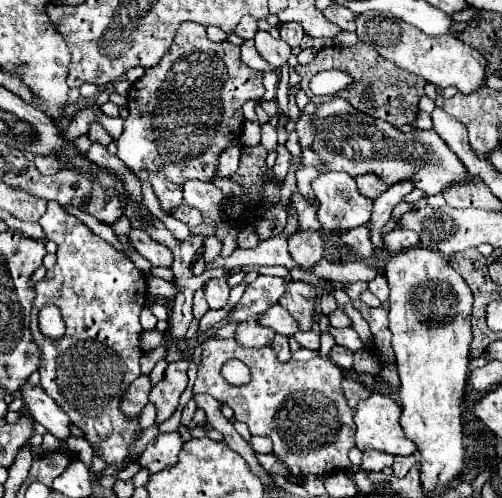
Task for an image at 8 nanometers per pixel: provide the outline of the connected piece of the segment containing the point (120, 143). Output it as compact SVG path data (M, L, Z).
M187 21L187 23L183 23L183 25L177 29L177 37L175 37L175 41L173 41L169 53L167 53L155 67L149 67L149 69L145 71L143 79L139 79L139 81L135 81L135 83L131 85L131 89L129 89L129 93L127 93L129 117L125 119L123 133L115 139L115 145L117 145L117 149L119 149L119 151L117 151L117 157L119 157L139 179L151 183L151 187L153 187L157 199L161 201L161 209L163 209L165 213L169 213L173 207L177 207L177 205L181 203L181 199L183 199L183 183L185 183L187 179L193 179L193 177L197 177L197 179L213 179L213 177L215 177L219 153L221 153L227 145L235 143L237 137L239 137L237 131L241 131L241 125L243 125L243 111L241 111L243 103L249 101L249 99L259 99L259 97L263 97L263 93L265 93L265 87L263 87L263 73L261 73L261 71L249 69L249 67L239 59L239 47L237 47L237 45L233 45L233 43L229 43L229 41L215 43L215 41L211 41L211 39L207 37L203 25L199 25L199 23L189 23L189 21Z

